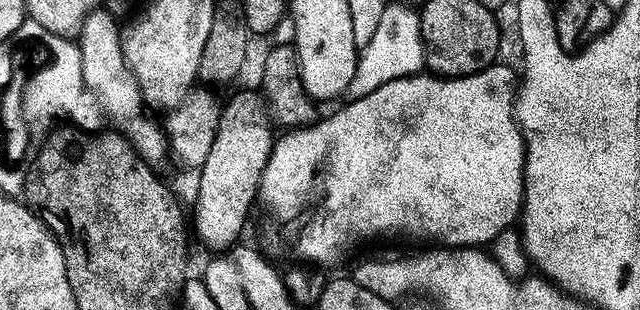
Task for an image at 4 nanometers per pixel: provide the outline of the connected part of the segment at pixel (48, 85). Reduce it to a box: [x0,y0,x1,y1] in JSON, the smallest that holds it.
[23,56,105,133]

